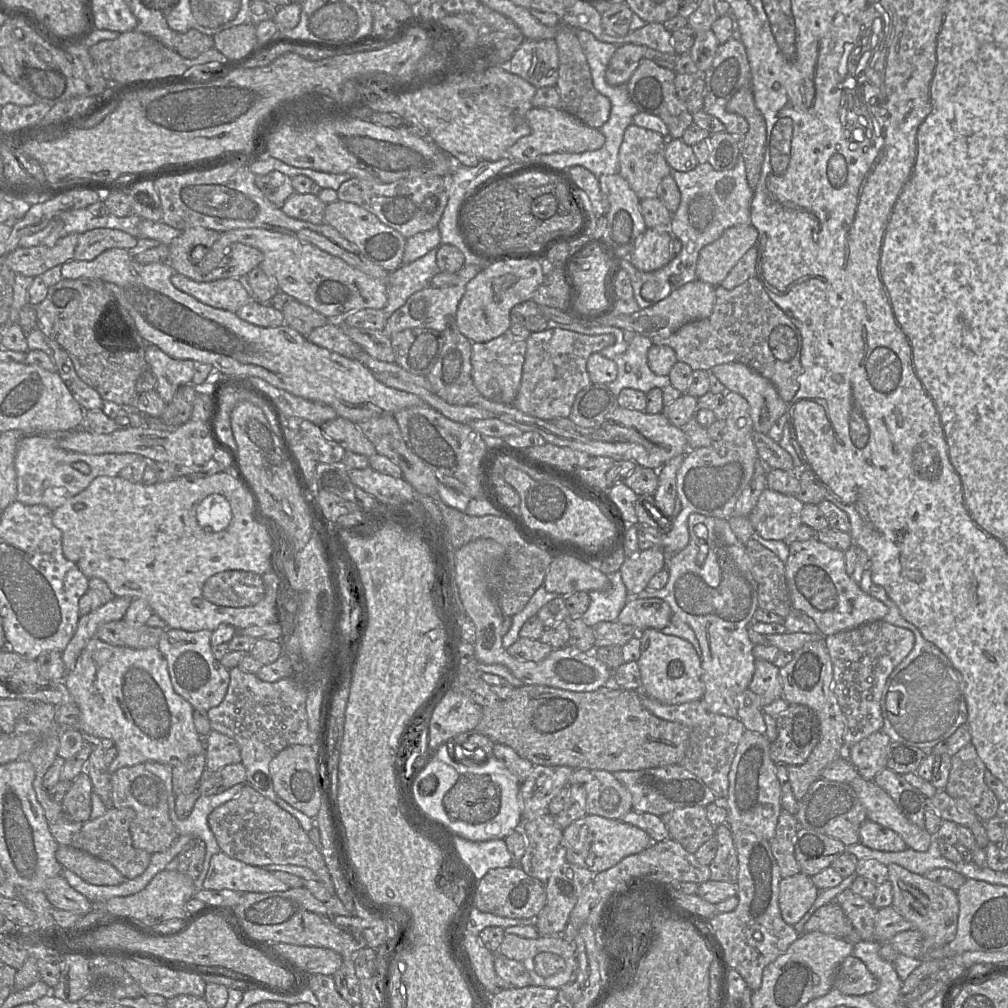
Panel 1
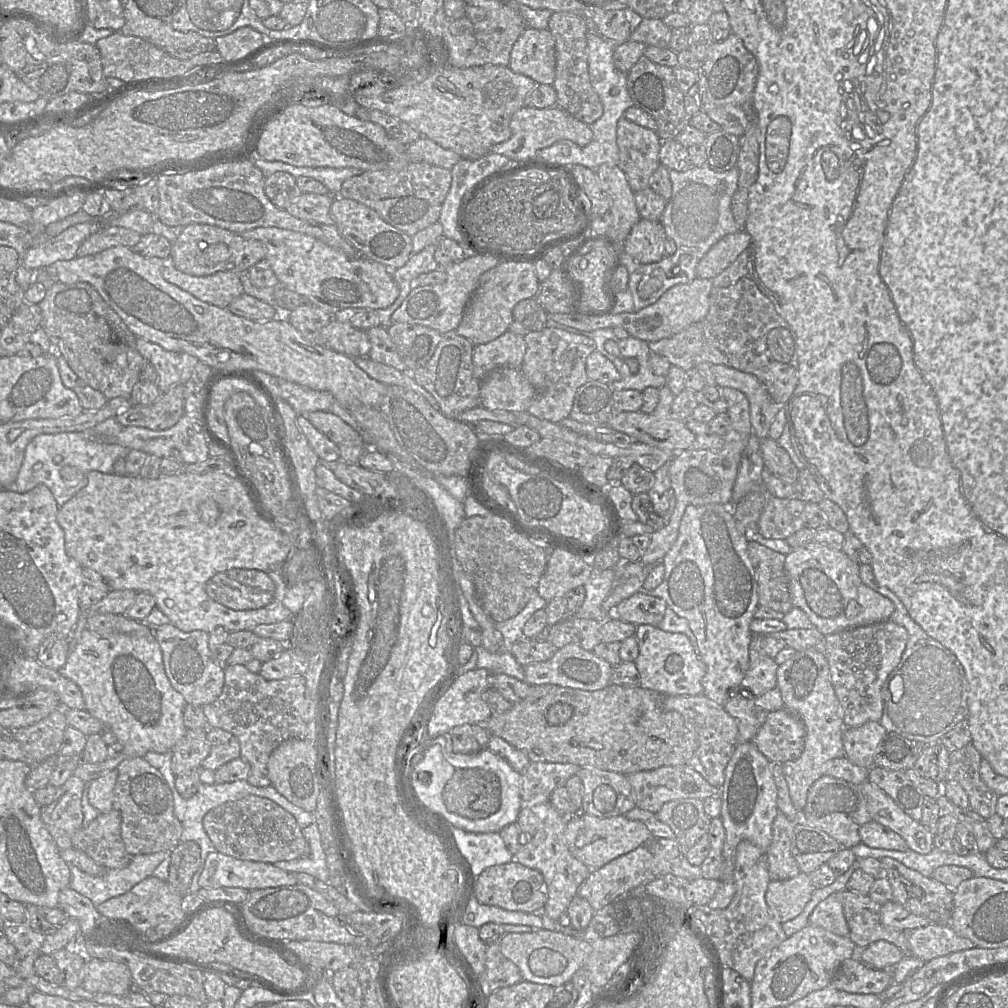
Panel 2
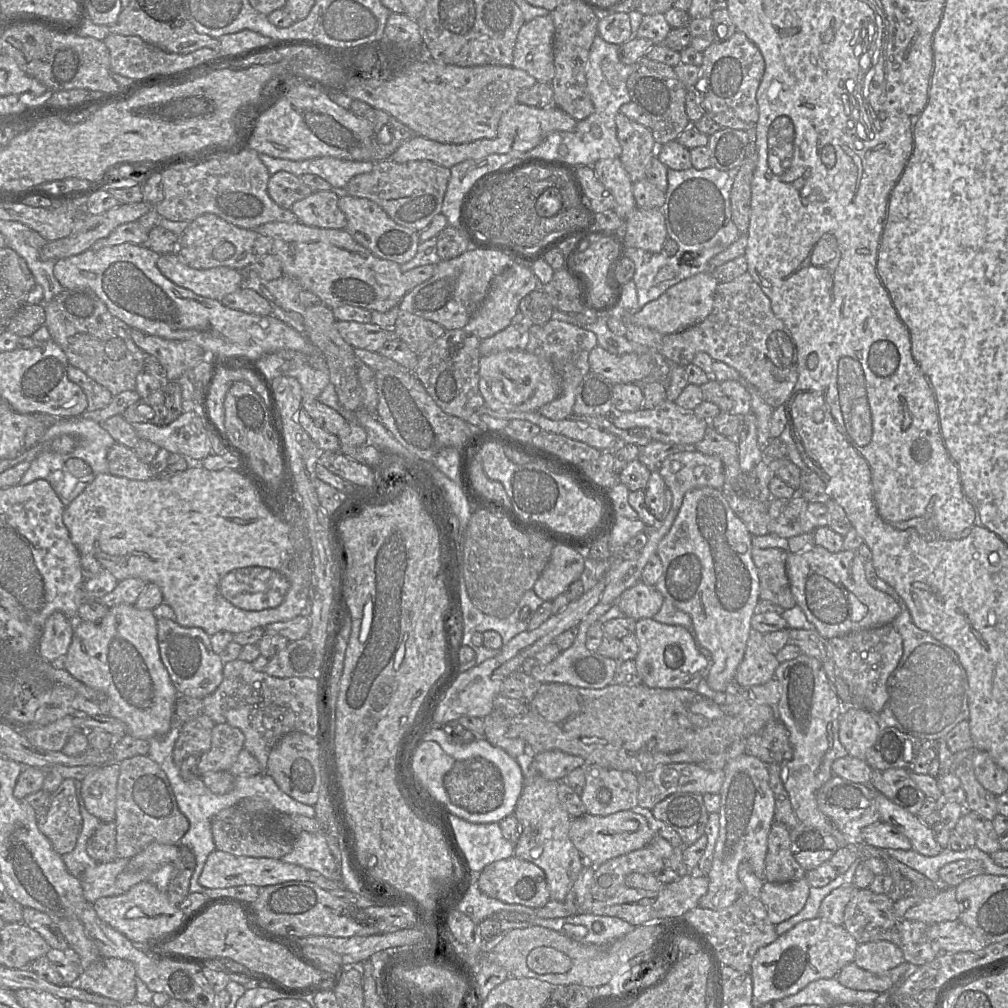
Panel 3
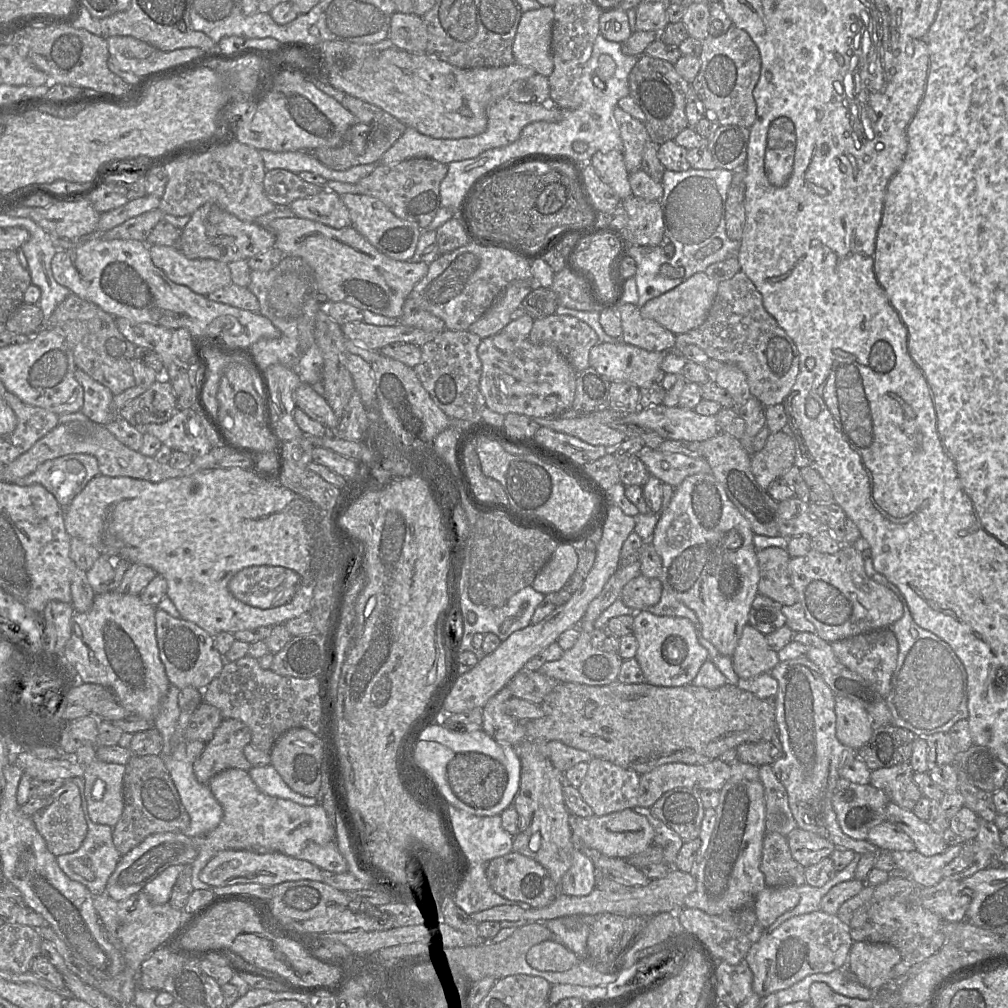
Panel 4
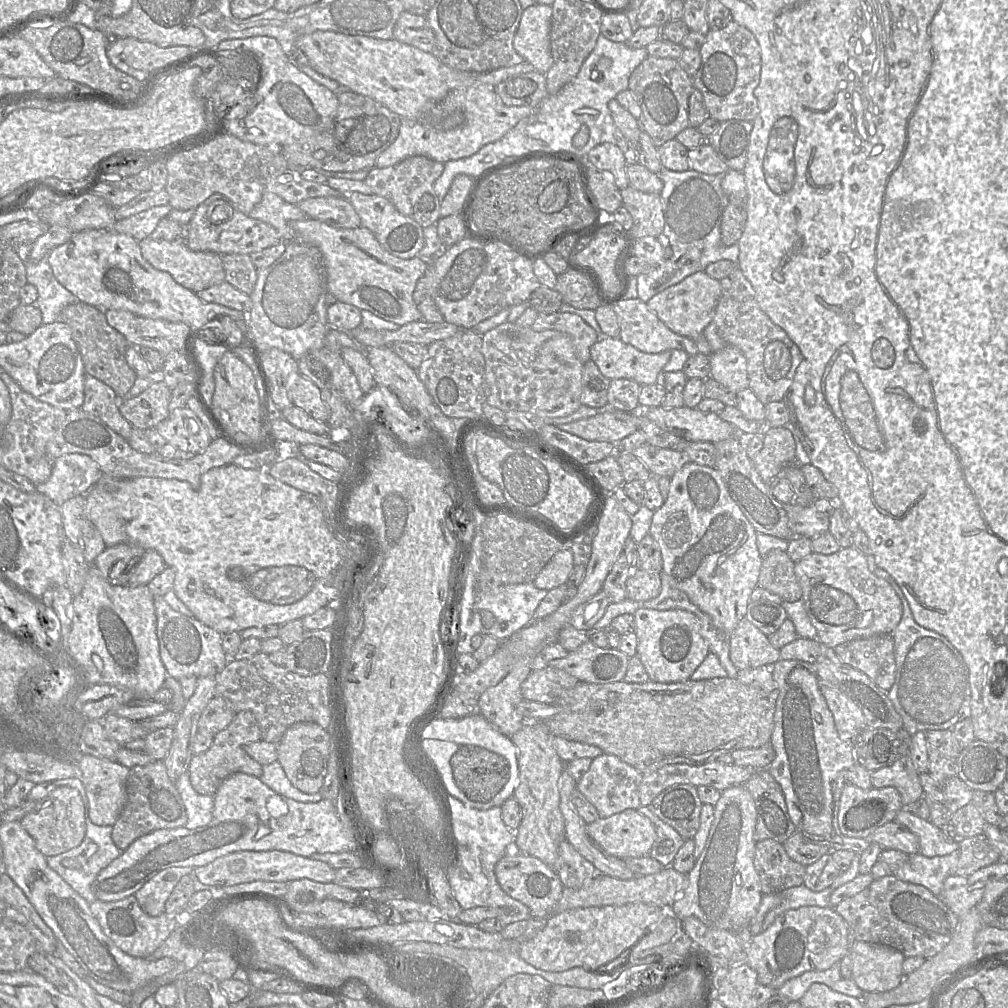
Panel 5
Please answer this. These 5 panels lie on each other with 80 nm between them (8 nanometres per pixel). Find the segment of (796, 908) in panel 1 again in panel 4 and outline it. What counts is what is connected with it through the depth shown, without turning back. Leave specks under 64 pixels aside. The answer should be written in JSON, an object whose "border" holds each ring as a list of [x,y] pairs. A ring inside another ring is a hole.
{"border":[[[797,886],[765,887],[753,902],[759,923],[767,929],[787,911],[795,908],[800,901]]]}

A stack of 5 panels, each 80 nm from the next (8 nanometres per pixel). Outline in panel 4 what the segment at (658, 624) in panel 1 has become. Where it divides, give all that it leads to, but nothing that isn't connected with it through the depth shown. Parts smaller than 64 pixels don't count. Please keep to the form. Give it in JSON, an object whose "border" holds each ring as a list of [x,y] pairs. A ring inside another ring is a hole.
{"border":[[[640,574],[624,586],[620,599],[627,607],[639,612],[656,605],[661,598],[662,590],[659,578],[647,578]]]}

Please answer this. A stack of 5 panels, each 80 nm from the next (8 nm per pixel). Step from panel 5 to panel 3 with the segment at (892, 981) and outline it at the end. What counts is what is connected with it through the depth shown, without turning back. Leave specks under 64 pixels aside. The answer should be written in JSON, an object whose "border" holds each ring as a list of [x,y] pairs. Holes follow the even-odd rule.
{"border":[[[880,940],[858,944],[853,962],[873,974],[885,974],[904,961],[899,947],[889,941]]]}

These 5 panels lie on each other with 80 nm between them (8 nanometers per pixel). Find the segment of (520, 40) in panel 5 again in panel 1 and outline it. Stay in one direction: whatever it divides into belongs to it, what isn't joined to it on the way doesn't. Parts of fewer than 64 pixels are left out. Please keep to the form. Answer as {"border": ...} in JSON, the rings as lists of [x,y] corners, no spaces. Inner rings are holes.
{"border":[[[525,39],[507,64],[507,71],[523,78],[537,89],[556,86],[558,70],[558,48],[554,39]]]}

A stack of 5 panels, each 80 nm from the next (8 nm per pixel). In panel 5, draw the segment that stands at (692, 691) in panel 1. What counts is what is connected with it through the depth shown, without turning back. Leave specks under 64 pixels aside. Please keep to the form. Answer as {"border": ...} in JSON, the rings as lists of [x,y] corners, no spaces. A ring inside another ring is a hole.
{"border":[[[640,608],[634,613],[634,619],[636,655],[651,681],[671,683],[688,680],[710,652],[708,642],[701,635],[700,621],[689,611]]]}

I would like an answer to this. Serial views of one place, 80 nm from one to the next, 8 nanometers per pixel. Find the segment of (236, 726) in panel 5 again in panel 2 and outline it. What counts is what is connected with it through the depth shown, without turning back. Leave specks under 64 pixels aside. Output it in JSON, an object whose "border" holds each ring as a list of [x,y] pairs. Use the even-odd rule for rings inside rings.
{"border":[[[208,728],[206,738],[210,752],[201,764],[203,769],[216,771],[224,764],[240,758],[239,740],[230,732],[220,728]]]}

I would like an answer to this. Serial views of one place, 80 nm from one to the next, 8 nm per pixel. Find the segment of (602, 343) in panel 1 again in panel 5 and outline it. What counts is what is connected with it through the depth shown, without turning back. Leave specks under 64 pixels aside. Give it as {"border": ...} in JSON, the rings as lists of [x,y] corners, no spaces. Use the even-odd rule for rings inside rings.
{"border":[[[569,312],[538,314],[531,328],[534,331],[556,330],[567,334],[572,339],[576,356],[582,364],[591,359],[590,348],[598,340],[592,327],[577,314]]]}

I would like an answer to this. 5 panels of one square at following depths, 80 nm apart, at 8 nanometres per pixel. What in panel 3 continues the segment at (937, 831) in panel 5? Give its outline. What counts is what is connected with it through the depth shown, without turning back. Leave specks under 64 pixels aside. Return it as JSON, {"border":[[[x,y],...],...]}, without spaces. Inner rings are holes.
{"border":[[[883,794],[877,796],[880,821],[894,826],[911,842],[912,849],[924,856],[936,856],[943,848],[934,838],[932,829],[914,815],[895,804]]]}

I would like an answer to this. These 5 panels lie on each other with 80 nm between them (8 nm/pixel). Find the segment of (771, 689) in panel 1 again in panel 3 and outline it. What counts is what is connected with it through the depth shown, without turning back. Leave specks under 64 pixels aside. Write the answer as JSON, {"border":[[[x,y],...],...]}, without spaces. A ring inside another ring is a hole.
{"border":[[[751,629],[744,657],[735,675],[735,681],[741,688],[765,684],[775,678],[780,663],[767,648],[763,635]]]}

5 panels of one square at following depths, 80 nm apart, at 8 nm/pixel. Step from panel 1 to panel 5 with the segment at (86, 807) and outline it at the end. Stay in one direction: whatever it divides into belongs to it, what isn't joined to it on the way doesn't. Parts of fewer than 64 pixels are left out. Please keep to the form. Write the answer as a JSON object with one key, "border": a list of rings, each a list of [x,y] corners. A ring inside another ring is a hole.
{"border":[[[57,786],[37,801],[34,809],[20,823],[33,838],[36,848],[46,857],[56,856],[79,846],[86,833],[82,799],[79,792],[69,786]]]}

